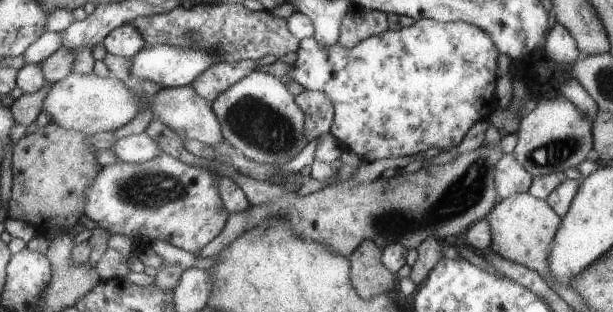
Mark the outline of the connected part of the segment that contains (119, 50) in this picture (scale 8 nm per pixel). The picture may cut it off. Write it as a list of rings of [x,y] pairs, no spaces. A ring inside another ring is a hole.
[[[123,24],[115,28],[104,40],[102,44],[107,52],[114,56],[134,56],[146,46],[145,36],[132,24]]]

